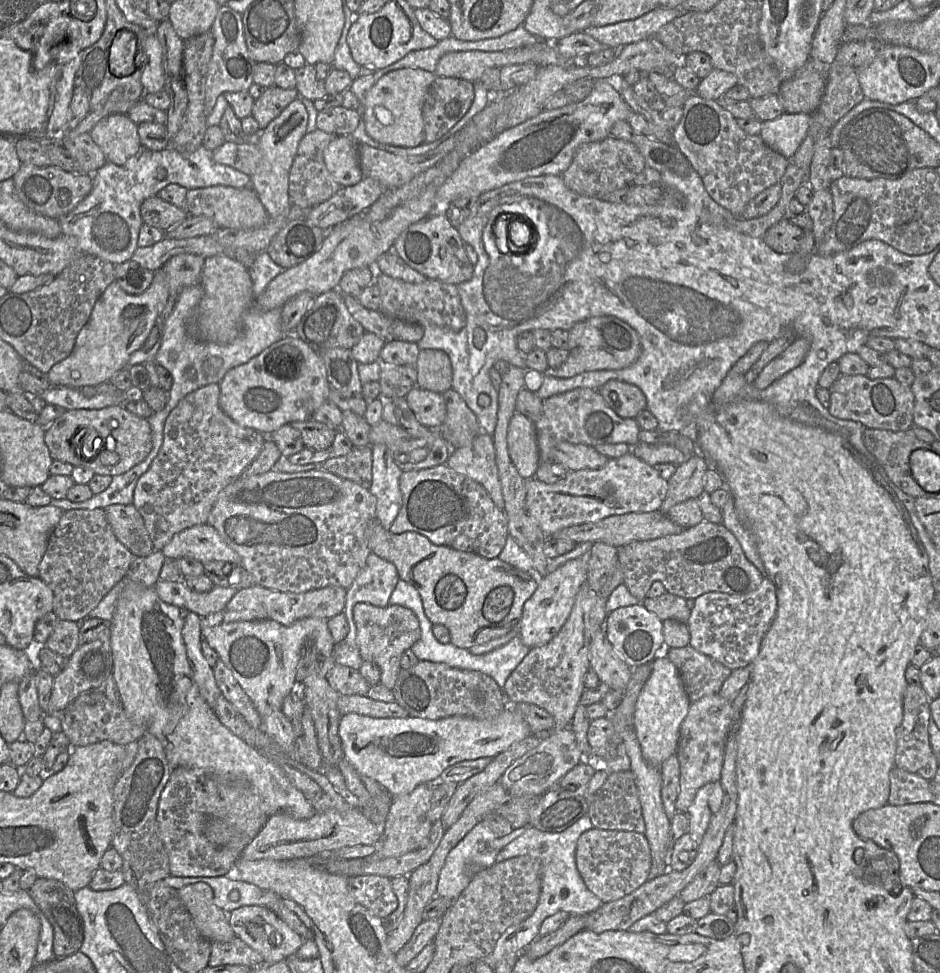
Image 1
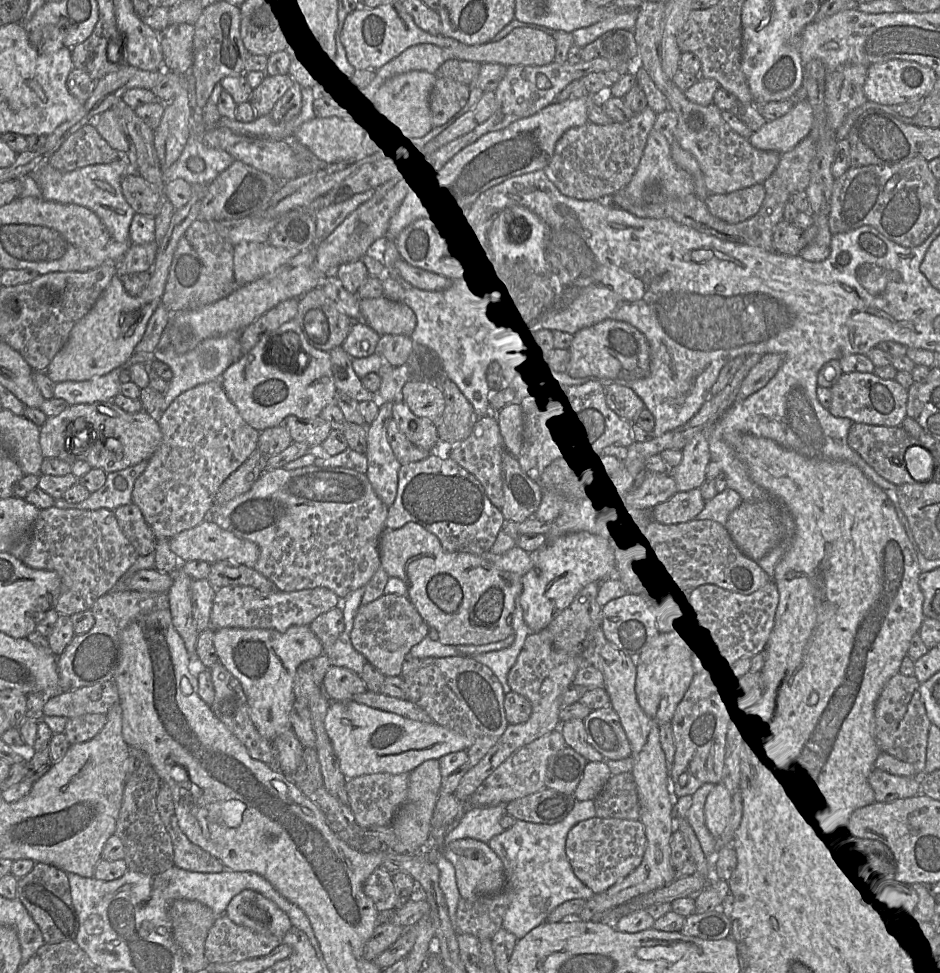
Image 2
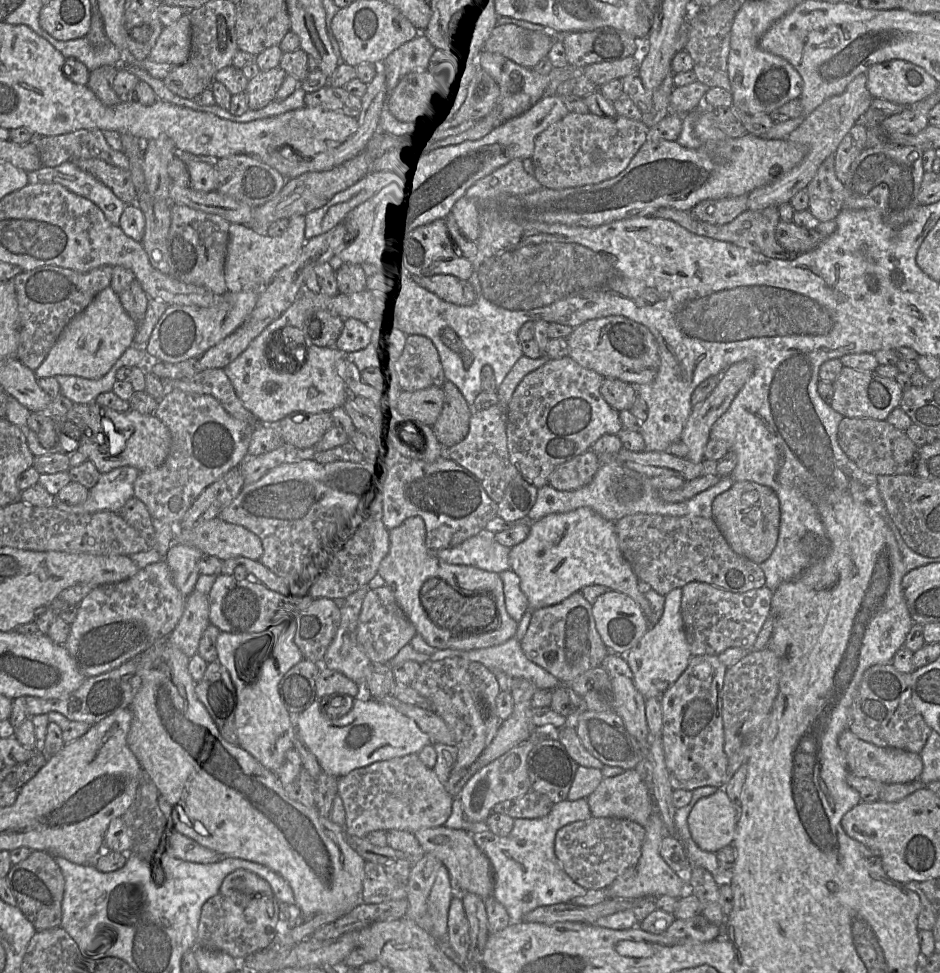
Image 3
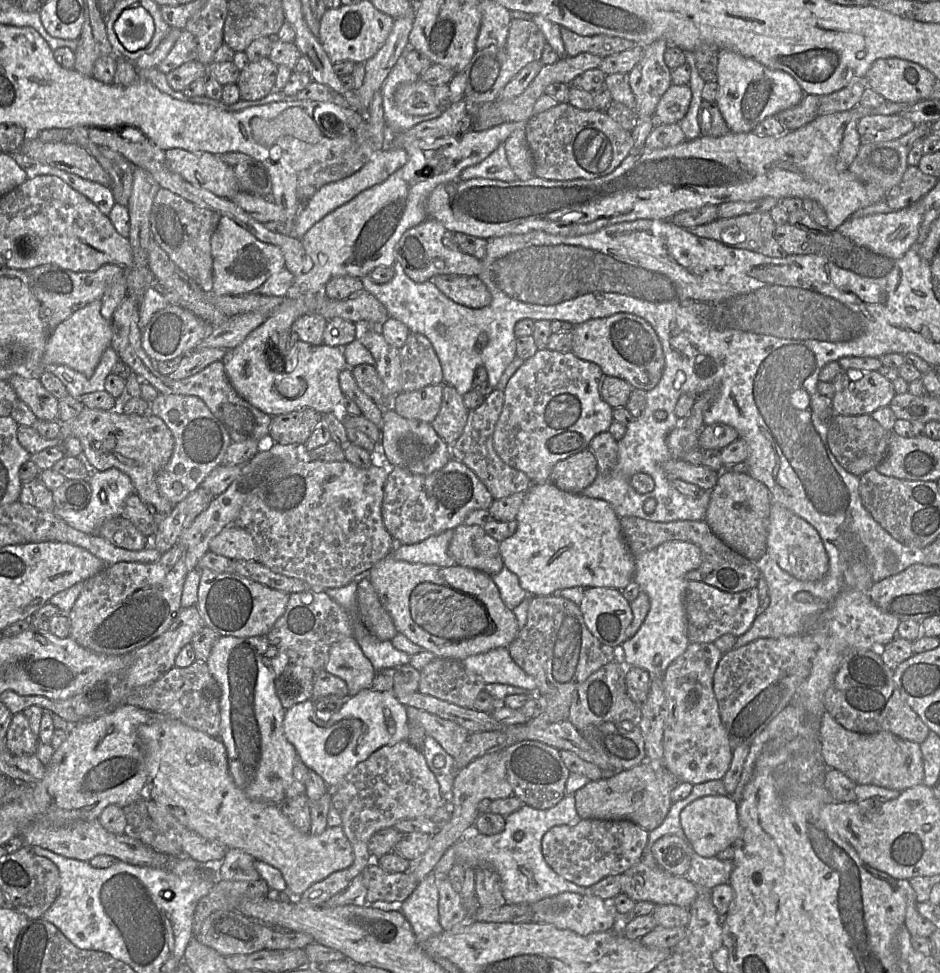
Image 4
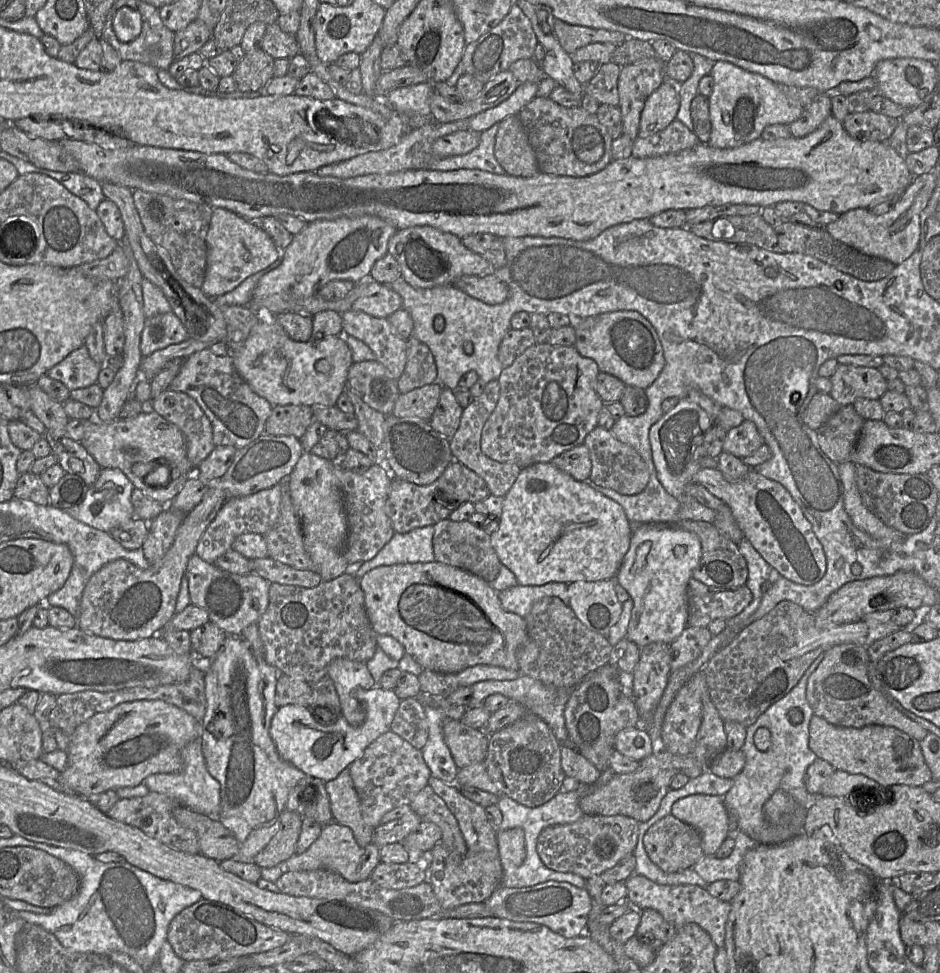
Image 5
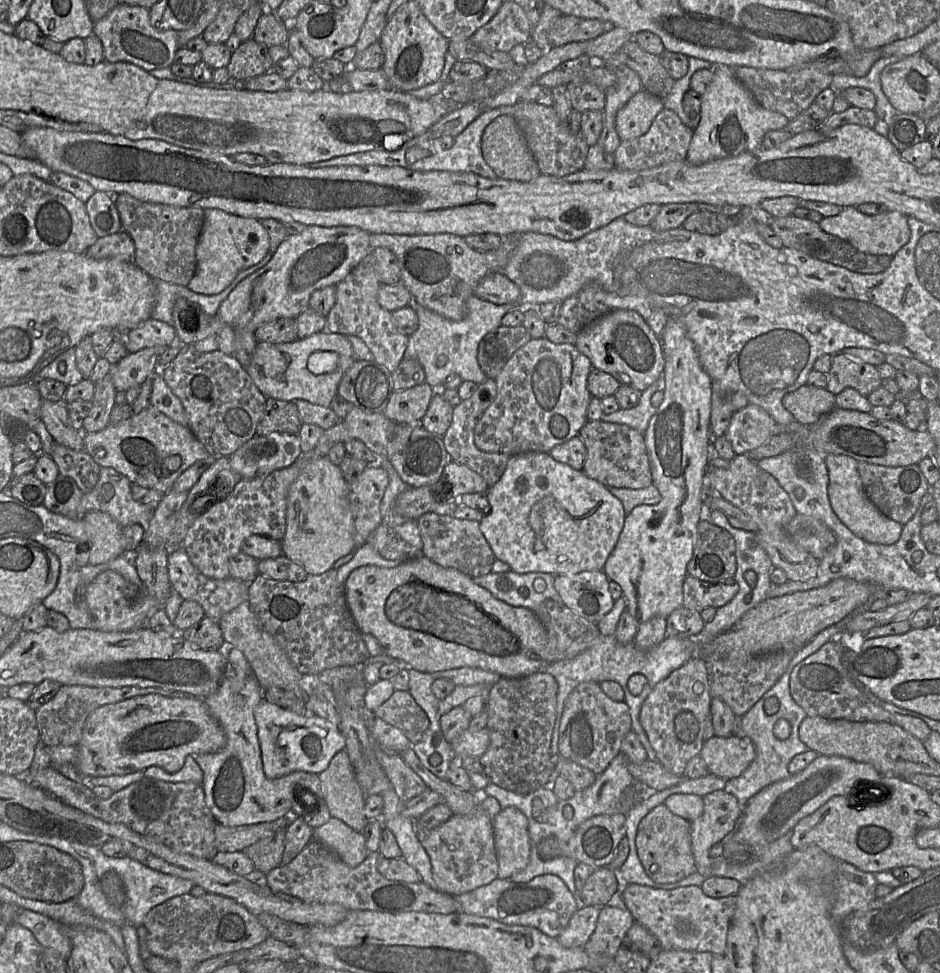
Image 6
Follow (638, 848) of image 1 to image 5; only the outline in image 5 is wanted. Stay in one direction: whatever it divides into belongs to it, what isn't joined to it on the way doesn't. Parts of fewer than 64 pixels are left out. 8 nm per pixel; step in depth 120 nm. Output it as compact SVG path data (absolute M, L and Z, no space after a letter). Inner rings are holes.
M584 815L573 823L553 825L544 829L537 839L537 853L546 867L588 879L604 873L625 856L634 853L639 823L623 815Z

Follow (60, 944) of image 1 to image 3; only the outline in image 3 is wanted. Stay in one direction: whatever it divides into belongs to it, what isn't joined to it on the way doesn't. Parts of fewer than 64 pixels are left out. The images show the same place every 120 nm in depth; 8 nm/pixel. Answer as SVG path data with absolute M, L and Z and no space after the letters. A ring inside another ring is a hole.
M31 851L25 860L12 864L5 878L16 898L16 906L37 931L60 927L65 880L53 856L44 851Z

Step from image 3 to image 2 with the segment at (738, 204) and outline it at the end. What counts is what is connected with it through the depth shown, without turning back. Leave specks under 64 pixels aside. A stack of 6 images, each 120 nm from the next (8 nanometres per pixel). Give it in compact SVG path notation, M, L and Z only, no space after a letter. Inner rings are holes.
M755 184L727 194L710 194L705 205L713 216L729 224L736 224L754 216L765 196L764 185Z

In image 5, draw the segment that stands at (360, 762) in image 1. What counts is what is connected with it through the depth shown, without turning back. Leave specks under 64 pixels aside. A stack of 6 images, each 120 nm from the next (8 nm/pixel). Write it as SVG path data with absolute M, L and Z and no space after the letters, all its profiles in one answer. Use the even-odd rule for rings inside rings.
M379 686L369 690L358 688L355 694L366 709L366 718L358 727L351 726L342 715L337 717L334 723L323 725L316 720L313 710L309 707L279 707L271 720L269 733L280 757L305 775L321 779L324 783L335 779L360 758L373 741L390 731L401 699L393 690L385 690Z

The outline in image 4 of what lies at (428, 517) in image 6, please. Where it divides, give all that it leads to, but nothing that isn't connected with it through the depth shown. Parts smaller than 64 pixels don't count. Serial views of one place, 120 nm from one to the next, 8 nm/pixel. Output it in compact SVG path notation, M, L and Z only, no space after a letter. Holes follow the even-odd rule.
M461 524L454 528L448 554L457 565L469 567L490 576L499 573L504 566L499 542L478 525Z

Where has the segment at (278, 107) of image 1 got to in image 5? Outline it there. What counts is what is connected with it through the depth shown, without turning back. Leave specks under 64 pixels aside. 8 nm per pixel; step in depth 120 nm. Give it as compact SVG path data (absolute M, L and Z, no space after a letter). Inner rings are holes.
M262 48L245 53L232 74L241 92L264 89L274 76L274 58Z

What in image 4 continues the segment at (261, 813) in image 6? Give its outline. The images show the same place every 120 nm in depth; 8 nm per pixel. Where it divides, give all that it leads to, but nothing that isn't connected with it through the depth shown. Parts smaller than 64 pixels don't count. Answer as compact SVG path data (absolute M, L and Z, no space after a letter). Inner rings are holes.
M220 636L206 661L209 672L221 689L219 739L225 746L229 772L235 784L254 800L280 805L293 781L293 768L298 761L295 747L284 734L285 709L277 695L279 676L290 664L284 652L278 652L266 636L238 638ZM237 848L228 849L219 864L219 878L225 881L256 881L260 875L254 866L255 859Z

